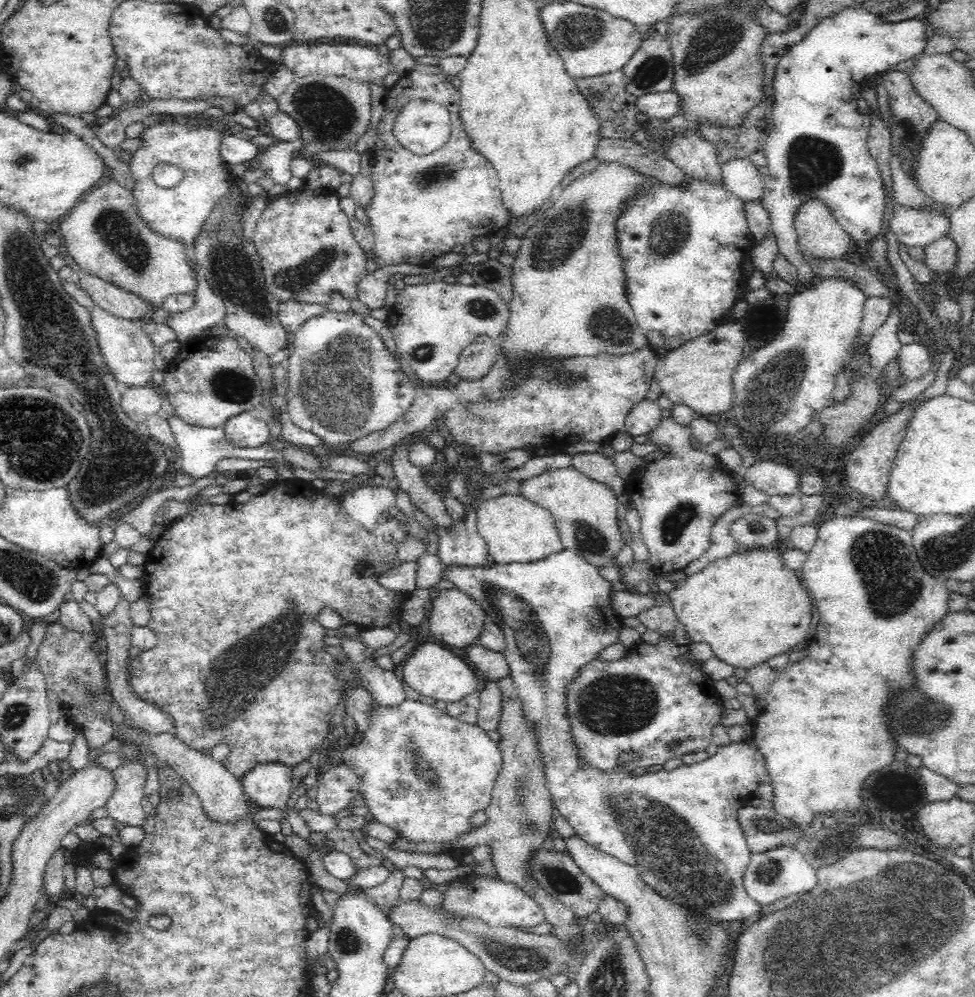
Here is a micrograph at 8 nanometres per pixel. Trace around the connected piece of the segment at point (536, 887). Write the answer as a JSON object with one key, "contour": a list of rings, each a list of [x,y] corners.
{"contour":[[[520,697],[503,698],[500,702],[500,722],[496,730],[500,735],[498,750],[502,755],[502,767],[491,792],[490,804],[484,811],[487,820],[470,834],[454,841],[453,846],[465,846],[470,849],[482,845],[490,846],[492,865],[496,869],[497,876],[520,886],[528,896],[534,898],[543,908],[545,920],[554,926],[553,936],[557,936],[563,942],[574,940],[583,932],[572,921],[575,914],[560,901],[549,896],[533,878],[529,878],[532,854],[536,854],[536,850],[539,850],[551,836],[550,822],[555,805],[551,792],[545,784],[543,762],[539,758],[539,738],[535,734],[535,726],[525,718]]]}

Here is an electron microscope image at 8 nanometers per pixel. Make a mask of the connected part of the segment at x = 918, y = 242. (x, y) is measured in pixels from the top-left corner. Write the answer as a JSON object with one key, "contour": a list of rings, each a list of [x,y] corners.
{"contour":[[[896,205],[894,218],[891,220],[891,232],[897,242],[908,248],[914,246],[927,247],[938,239],[949,235],[949,218],[937,212],[908,210]]]}

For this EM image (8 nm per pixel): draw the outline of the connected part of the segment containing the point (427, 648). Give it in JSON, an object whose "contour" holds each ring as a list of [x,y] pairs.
{"contour":[[[436,643],[416,647],[412,654],[400,664],[399,670],[400,676],[412,689],[436,701],[449,703],[463,700],[468,694],[478,694],[483,684],[468,663],[465,663],[458,655],[440,648],[440,645]]]}

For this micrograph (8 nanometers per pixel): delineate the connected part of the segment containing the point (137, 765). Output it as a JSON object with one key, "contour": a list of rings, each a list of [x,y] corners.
{"contour":[[[134,760],[127,765],[110,770],[114,777],[114,790],[104,802],[108,817],[114,822],[124,822],[128,826],[140,826],[144,822],[145,812],[140,805],[144,794],[146,771],[142,763]]]}

